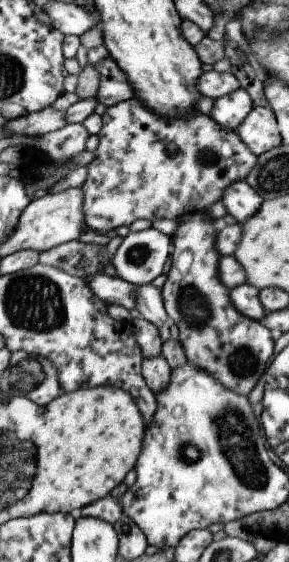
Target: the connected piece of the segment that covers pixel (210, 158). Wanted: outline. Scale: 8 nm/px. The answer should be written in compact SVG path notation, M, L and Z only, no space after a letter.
M132 97L108 107L100 117L102 127L96 134L99 143L95 157L87 164L87 175L80 186L85 226L98 234L106 234L123 224L128 226L134 220L152 223L160 218L173 219L188 211L206 209L221 200L223 190L232 182L244 180L257 159L236 132L222 128L208 115L196 110L182 119L161 117Z

